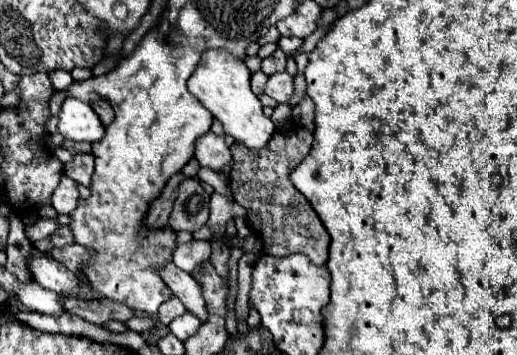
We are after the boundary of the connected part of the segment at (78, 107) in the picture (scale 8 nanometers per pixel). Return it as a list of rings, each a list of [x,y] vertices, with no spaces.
[[[67,98],[61,104],[57,132],[75,142],[97,142],[101,140],[105,128],[93,108],[77,98]]]

